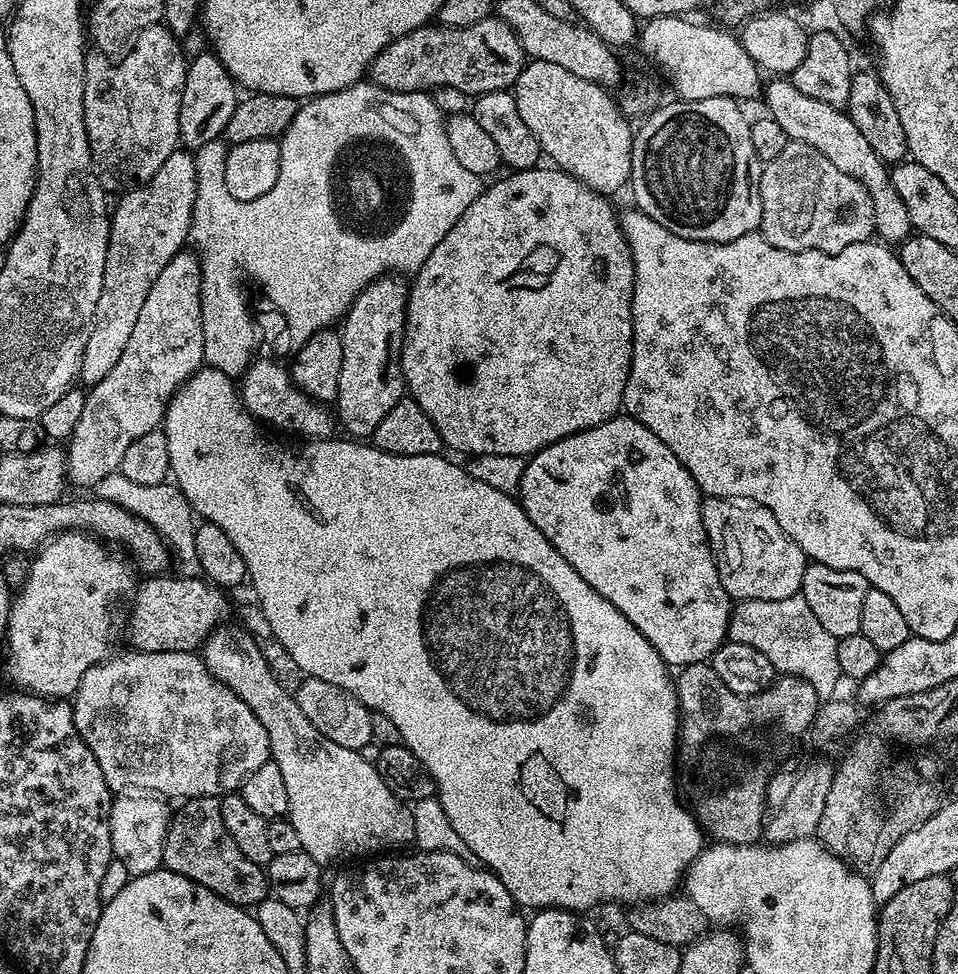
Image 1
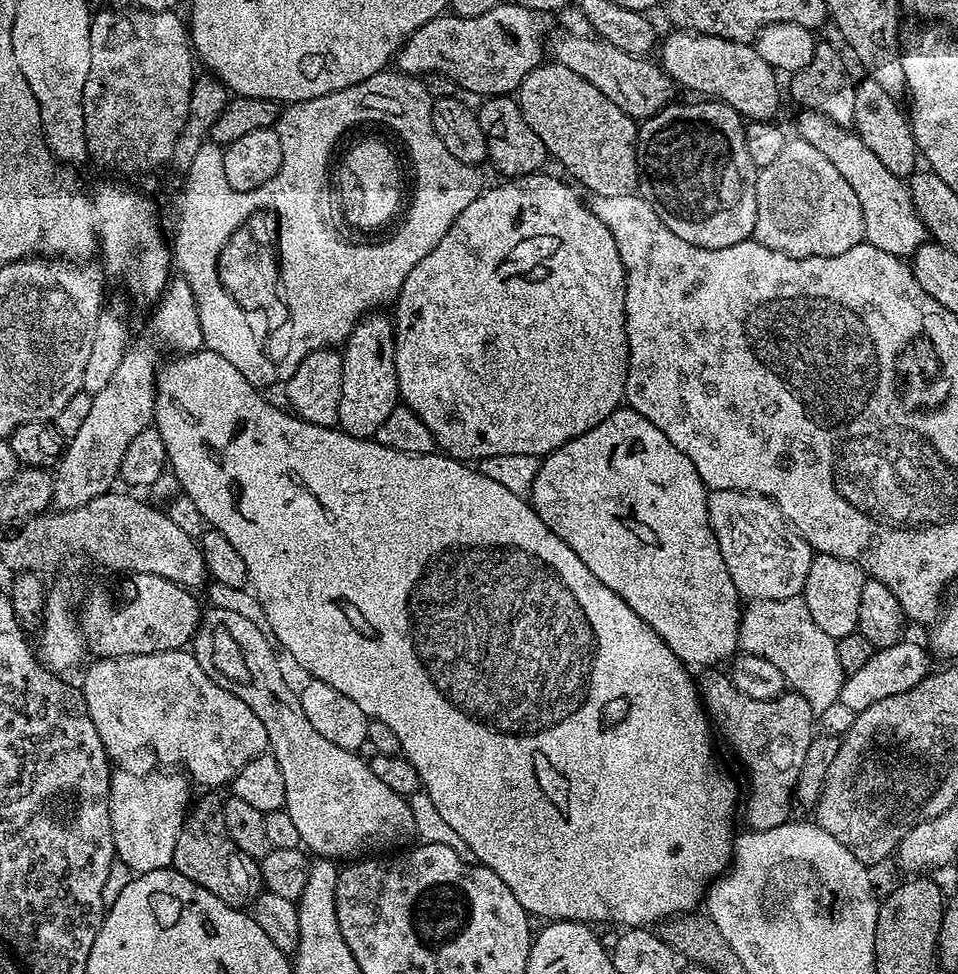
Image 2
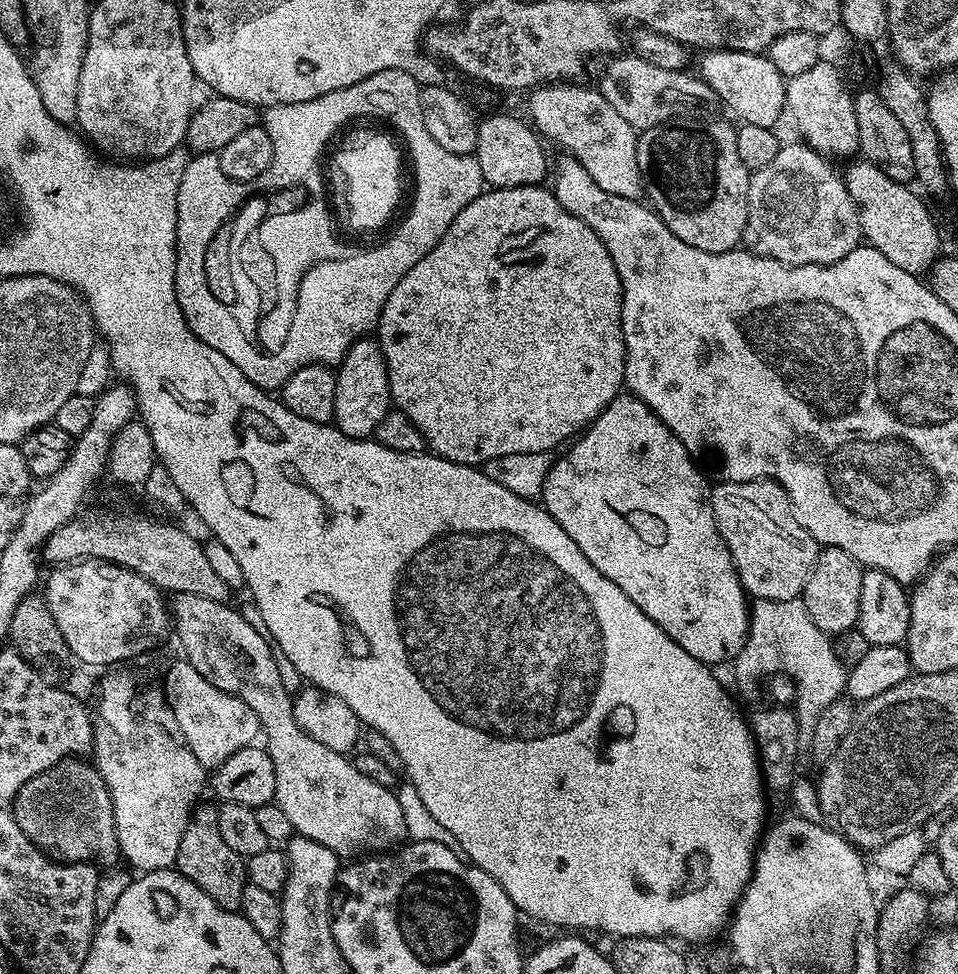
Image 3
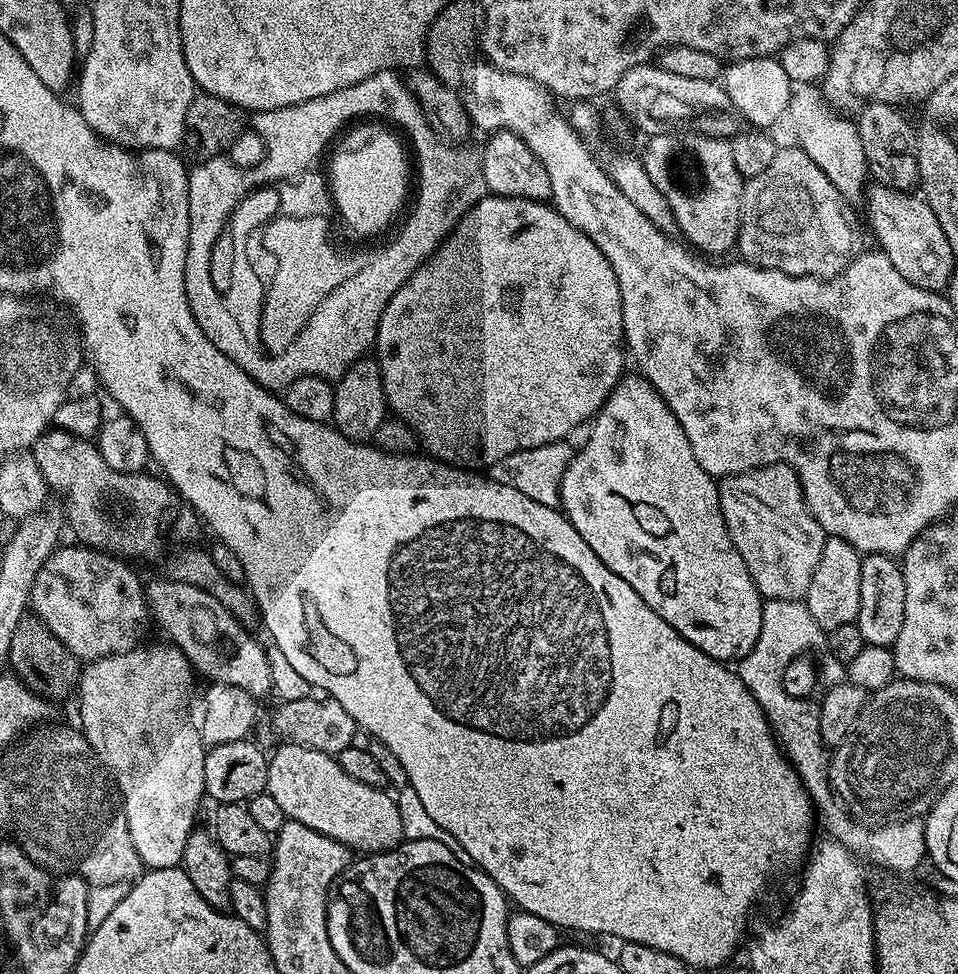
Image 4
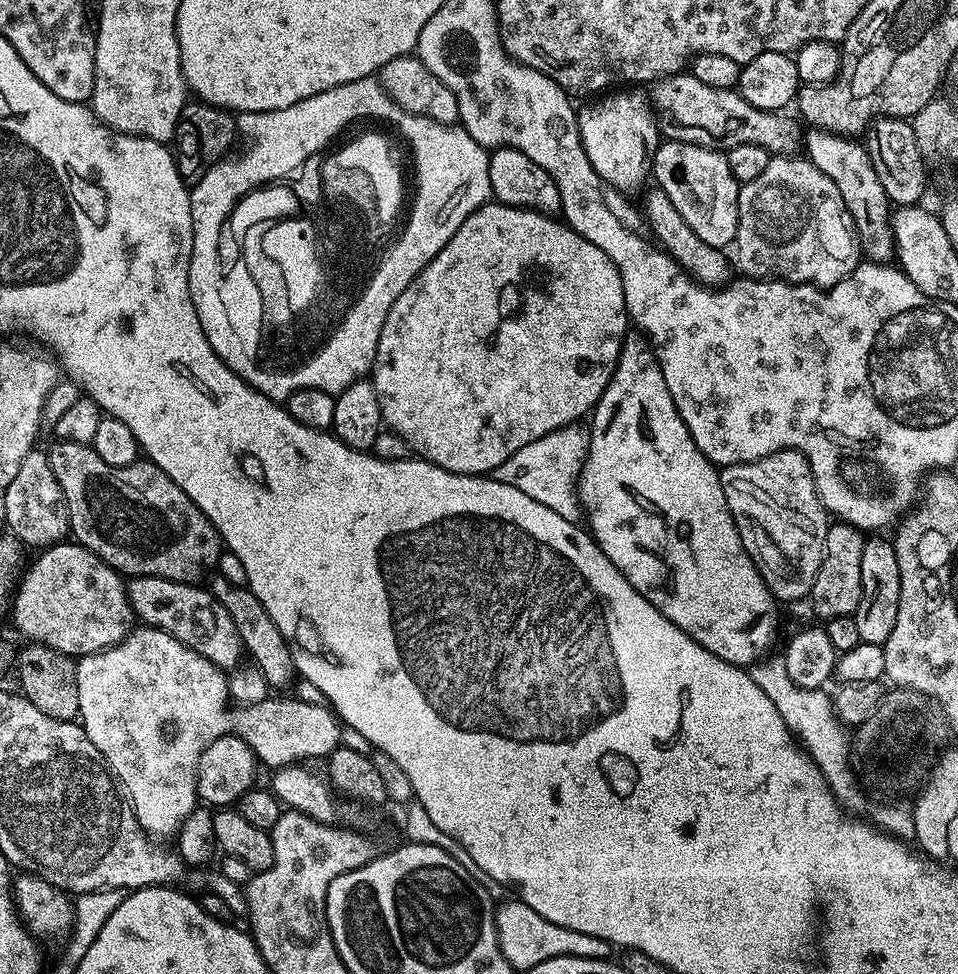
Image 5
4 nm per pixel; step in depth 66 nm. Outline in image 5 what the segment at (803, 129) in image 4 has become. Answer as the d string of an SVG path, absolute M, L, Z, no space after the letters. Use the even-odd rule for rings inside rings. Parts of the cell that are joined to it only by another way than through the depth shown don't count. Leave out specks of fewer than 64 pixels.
M812 126L803 133L802 148L808 151L805 152L807 159L811 160L814 166L818 166L818 170L822 170L822 174L826 174L826 178L830 178L834 186L838 186L838 194L842 194L842 202L846 202L850 218L854 218L861 253L871 263L888 264L896 254L890 201L886 190L882 190L882 182L878 182L878 174L874 174L867 147L858 141L859 139L851 136L840 136L837 132L827 132Z

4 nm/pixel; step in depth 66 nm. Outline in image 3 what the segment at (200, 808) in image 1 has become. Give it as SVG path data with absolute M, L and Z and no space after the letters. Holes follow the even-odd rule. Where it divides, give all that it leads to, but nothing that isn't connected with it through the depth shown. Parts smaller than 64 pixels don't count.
M203 804L192 810L192 817L188 819L188 825L182 834L182 842L178 842L174 867L186 878L190 878L198 890L206 890L206 894L210 894L218 906L227 912L240 912L242 890L246 883L245 861L234 850L230 850L230 845L222 839L222 834L218 831L217 805Z

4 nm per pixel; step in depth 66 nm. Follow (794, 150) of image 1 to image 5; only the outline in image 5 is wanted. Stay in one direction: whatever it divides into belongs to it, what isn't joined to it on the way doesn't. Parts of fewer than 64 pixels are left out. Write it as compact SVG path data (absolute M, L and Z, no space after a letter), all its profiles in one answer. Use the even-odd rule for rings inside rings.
M796 154L773 155L770 166L754 182L740 185L738 194L738 230L734 241L736 248L735 267L741 268L748 278L771 278L787 280L790 284L812 284L815 288L833 288L842 282L862 262L860 239L854 226L854 218L850 218L850 210L846 210L846 202L842 202L842 194L838 194L838 186L818 170L812 161Z

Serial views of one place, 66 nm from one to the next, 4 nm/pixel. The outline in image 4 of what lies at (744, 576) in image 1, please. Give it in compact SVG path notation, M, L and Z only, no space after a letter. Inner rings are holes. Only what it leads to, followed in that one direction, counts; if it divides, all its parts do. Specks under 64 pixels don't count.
M771 464L737 476L723 477L719 486L722 518L761 597L764 600L803 600L810 586L810 578L814 578L814 570L818 570L818 558L822 558L826 533L806 506L804 491L796 471L788 464Z

